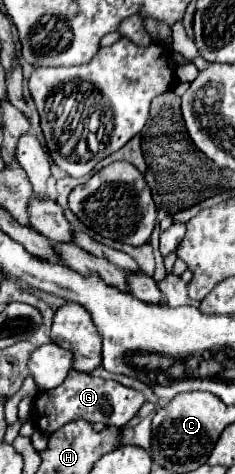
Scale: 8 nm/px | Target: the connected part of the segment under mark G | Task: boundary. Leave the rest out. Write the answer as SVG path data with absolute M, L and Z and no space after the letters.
M72 369L60 387L56 387L52 391L42 391L42 395L36 397L34 407L32 407L32 421L44 433L54 433L62 425L76 421L76 419L86 419L88 423L124 427L140 411L140 407L144 403L146 403L144 395L136 389L130 389L116 381L106 381L106 379L92 377L92 375Z

